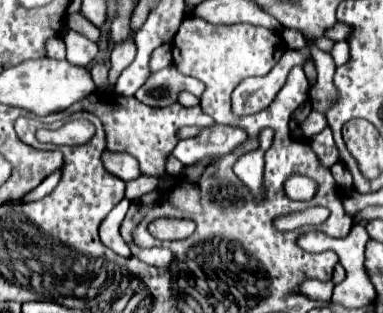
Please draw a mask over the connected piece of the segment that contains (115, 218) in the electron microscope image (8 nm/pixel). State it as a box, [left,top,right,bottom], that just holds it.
[100,199,132,257]

